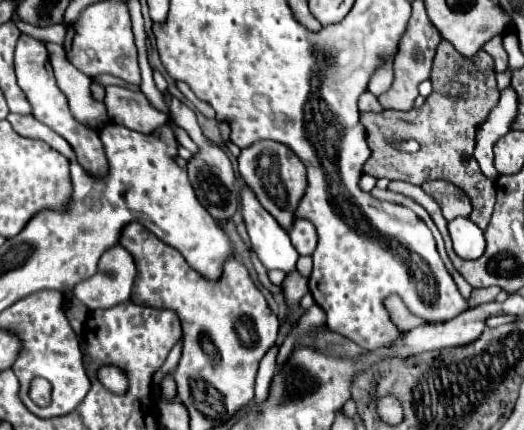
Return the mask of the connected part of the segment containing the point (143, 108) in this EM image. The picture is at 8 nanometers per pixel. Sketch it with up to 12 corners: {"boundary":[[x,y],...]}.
{"boundary":[[108,87],[112,121],[138,133],[162,127],[166,113],[142,91]]}

